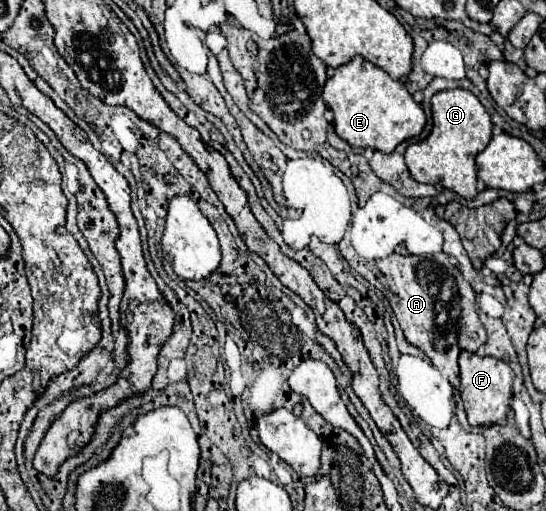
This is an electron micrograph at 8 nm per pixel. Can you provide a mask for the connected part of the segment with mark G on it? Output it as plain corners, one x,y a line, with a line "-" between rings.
438,91
432,97
432,123
430,135
418,143
408,145
404,153
412,177
420,183
448,187
464,199
474,199
478,195
474,157
488,145
492,137
492,121
488,111
470,91

